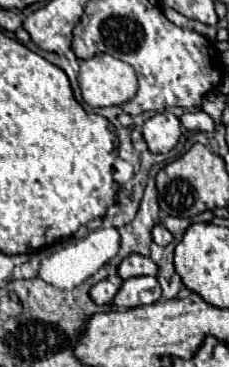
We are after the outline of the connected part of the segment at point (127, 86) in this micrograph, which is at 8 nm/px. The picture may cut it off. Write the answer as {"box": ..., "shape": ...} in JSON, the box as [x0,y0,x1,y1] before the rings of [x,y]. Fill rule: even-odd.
{"box":[78,54,138,106],"shape":[[[96,54],[80,62],[78,82],[88,106],[116,106],[138,90],[134,68],[110,54]]]}

